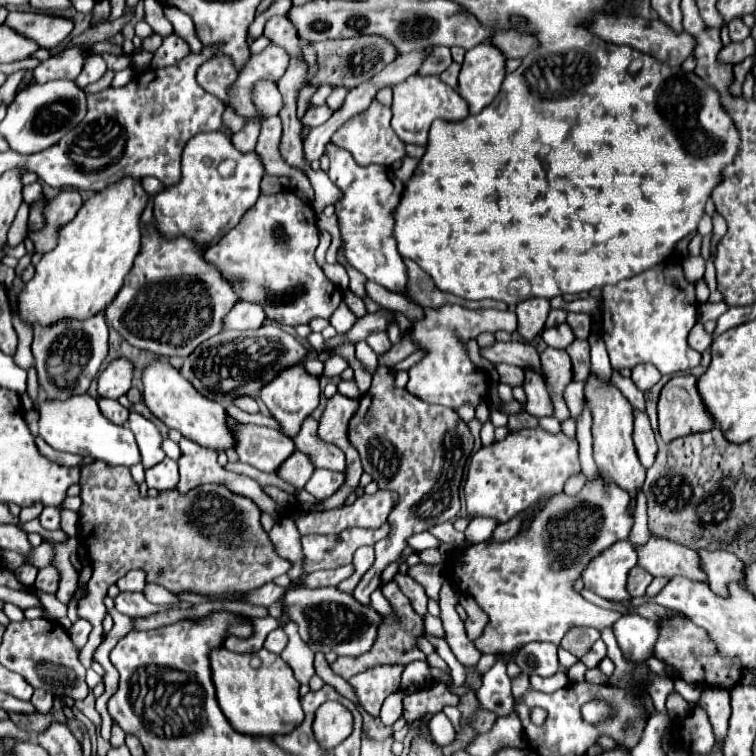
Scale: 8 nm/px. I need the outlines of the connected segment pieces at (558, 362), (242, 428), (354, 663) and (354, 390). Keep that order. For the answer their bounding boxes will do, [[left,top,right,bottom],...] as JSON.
[[540,349,572,423],[230,421,296,473],[332,581,426,679],[338,379,362,399]]

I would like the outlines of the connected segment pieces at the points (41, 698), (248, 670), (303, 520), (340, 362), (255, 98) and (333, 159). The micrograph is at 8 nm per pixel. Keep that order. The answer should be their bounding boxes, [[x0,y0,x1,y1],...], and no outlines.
[[30,689,54,713],[210,647,304,737],[292,489,398,535],[318,353,348,378],[252,81,282,119],[326,145,408,297]]

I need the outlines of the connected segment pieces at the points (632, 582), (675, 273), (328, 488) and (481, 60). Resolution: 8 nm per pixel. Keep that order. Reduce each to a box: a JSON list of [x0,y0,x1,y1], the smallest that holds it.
[[628,567,652,597],[602,261,700,375],[304,469,344,499],[458,43,506,113]]

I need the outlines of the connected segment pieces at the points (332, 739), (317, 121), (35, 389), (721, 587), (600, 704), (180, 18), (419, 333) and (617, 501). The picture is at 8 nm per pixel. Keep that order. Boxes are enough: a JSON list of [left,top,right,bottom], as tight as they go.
[[314,701,352,747],[302,105,332,127],[26,367,40,409],[698,549,744,595],[582,701,610,723],[164,7,204,53],[408,305,516,409],[446,471,634,653]]

